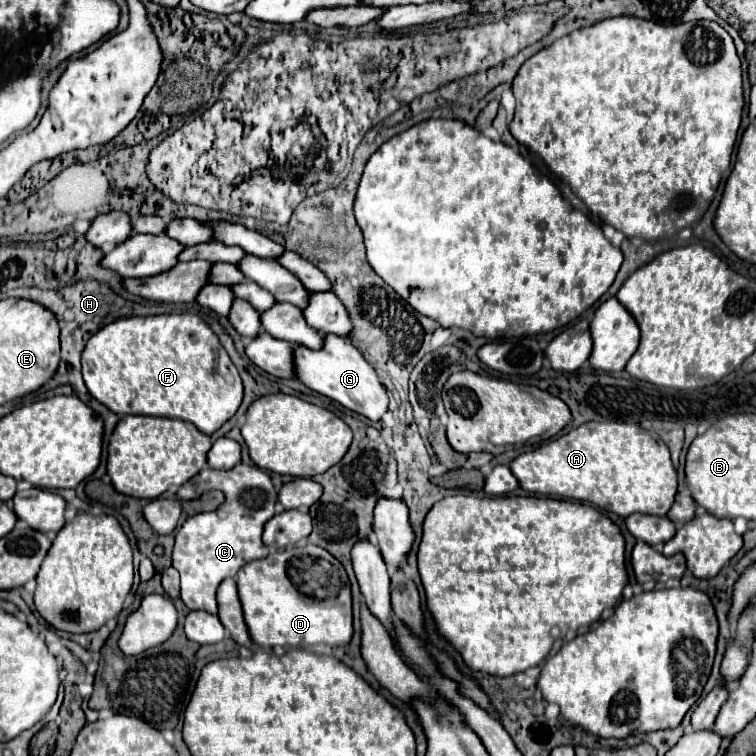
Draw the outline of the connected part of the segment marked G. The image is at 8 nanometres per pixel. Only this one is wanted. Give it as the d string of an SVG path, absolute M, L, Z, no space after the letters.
M327 335L325 347L321 351L295 347L295 355L297 355L297 379L305 383L309 389L339 401L343 407L359 415L365 415L371 421L381 421L383 413L389 411L389 395L385 387L379 383L373 367L351 345L351 341L335 335Z

